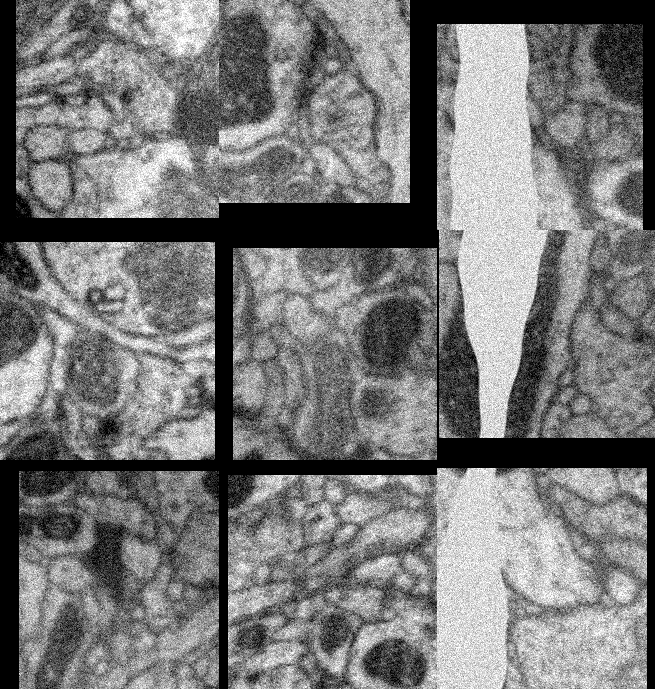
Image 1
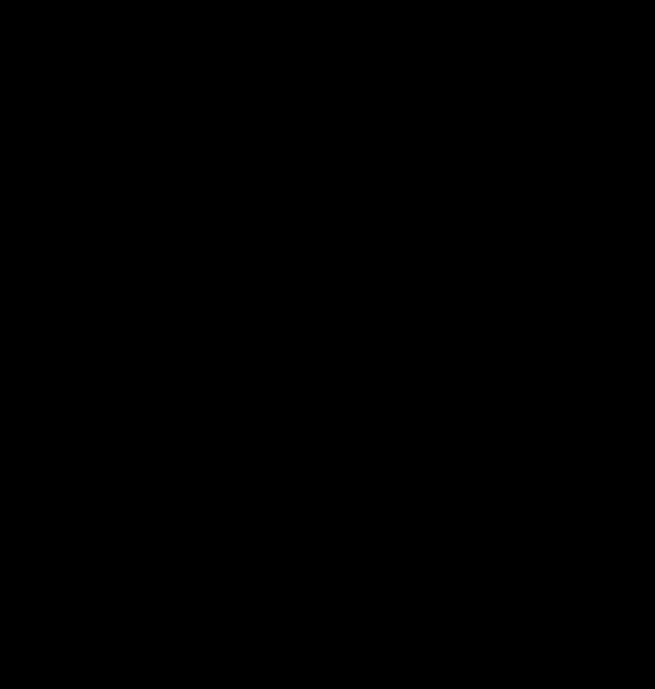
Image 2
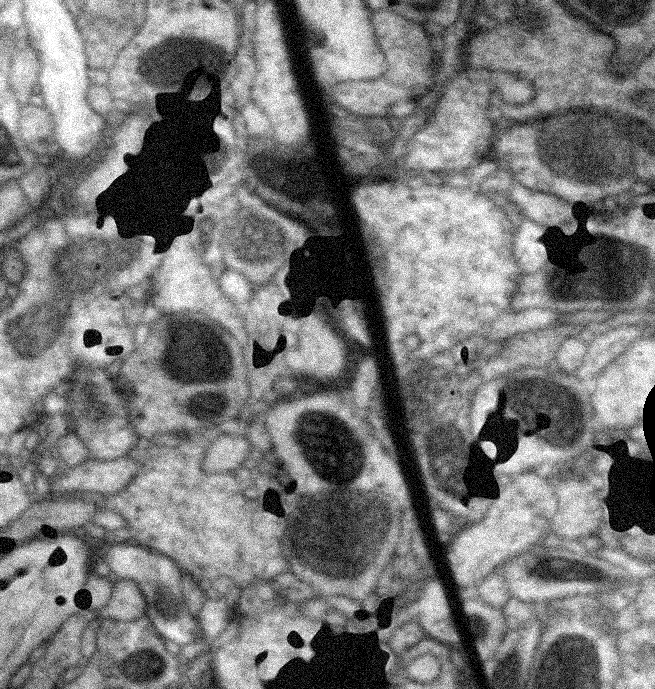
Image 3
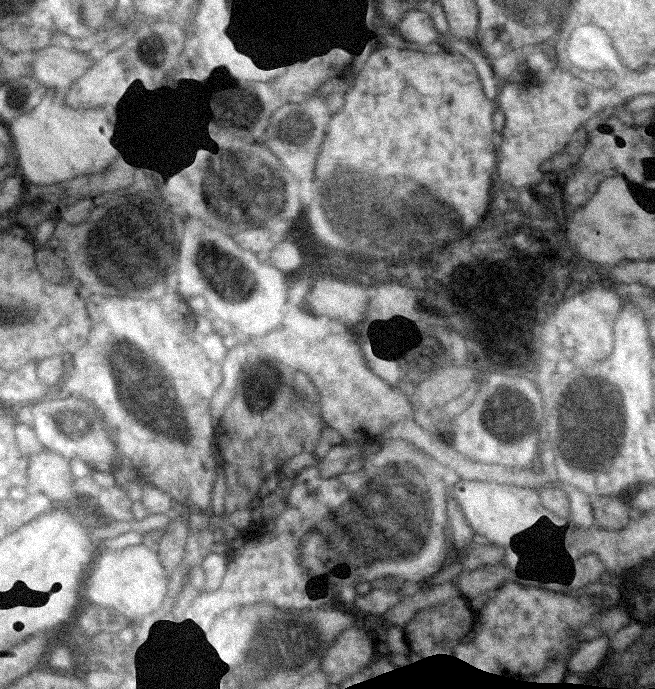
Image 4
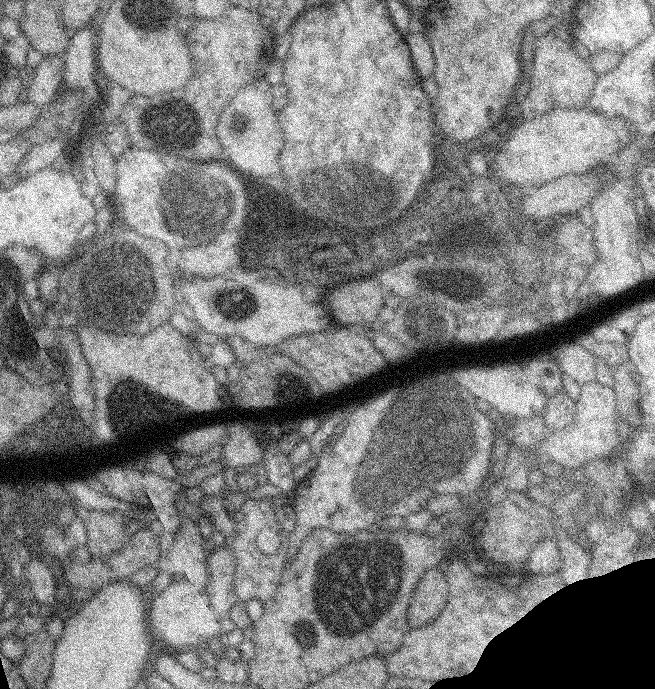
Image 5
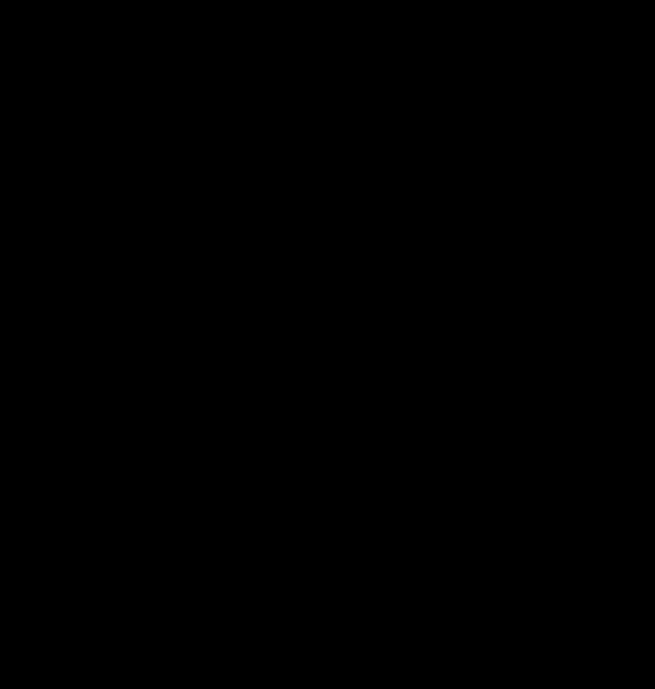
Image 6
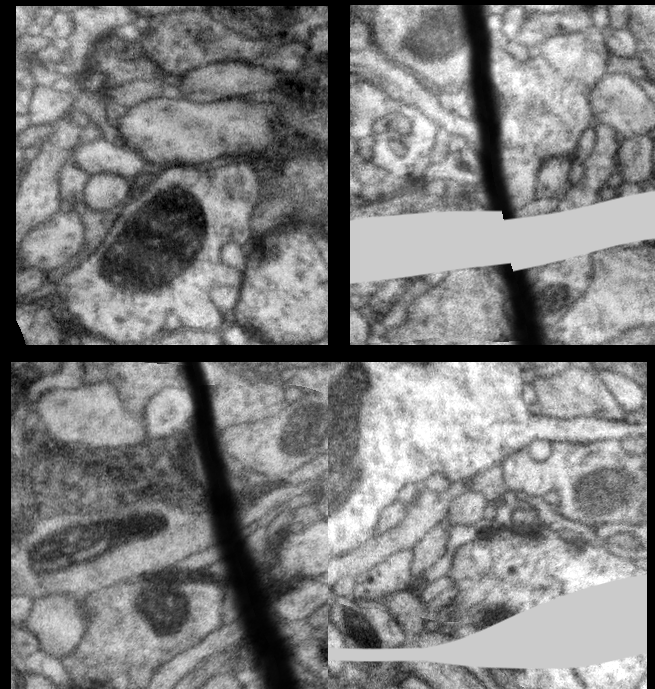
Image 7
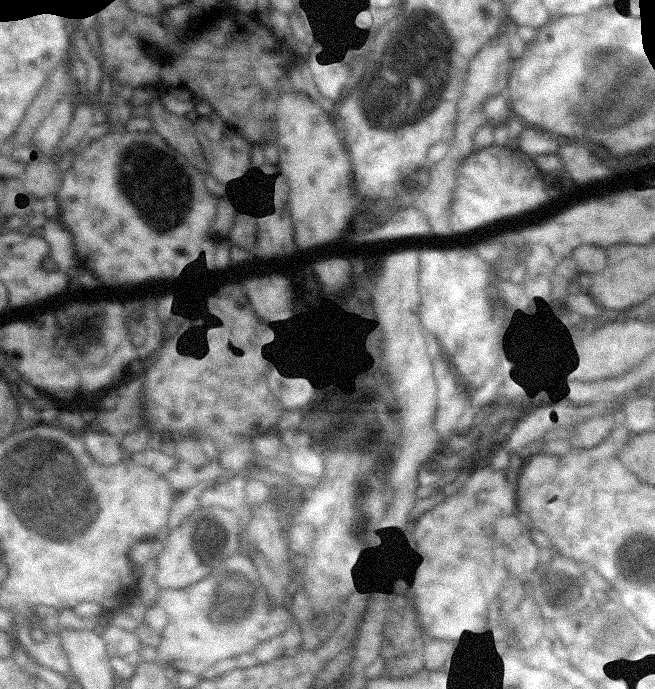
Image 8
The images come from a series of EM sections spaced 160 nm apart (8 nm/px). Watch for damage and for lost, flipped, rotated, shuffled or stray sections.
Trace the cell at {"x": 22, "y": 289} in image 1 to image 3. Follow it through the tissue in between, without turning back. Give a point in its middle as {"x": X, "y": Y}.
{"x": 603, "y": 263}

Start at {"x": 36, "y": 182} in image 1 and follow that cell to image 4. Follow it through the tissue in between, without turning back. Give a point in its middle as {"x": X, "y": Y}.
{"x": 416, "y": 27}

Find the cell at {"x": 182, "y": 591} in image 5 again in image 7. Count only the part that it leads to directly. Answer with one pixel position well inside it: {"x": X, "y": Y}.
{"x": 618, "y": 98}

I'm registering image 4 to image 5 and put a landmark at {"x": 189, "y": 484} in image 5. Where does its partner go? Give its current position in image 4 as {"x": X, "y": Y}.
{"x": 157, "y": 498}

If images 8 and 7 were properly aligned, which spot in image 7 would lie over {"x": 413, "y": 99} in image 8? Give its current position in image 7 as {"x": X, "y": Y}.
{"x": 172, "y": 245}

